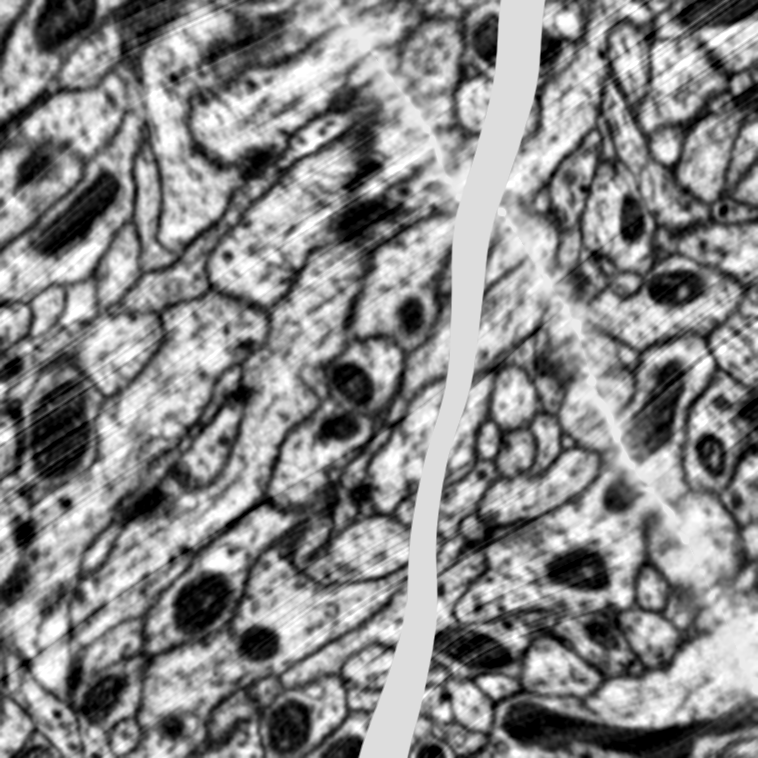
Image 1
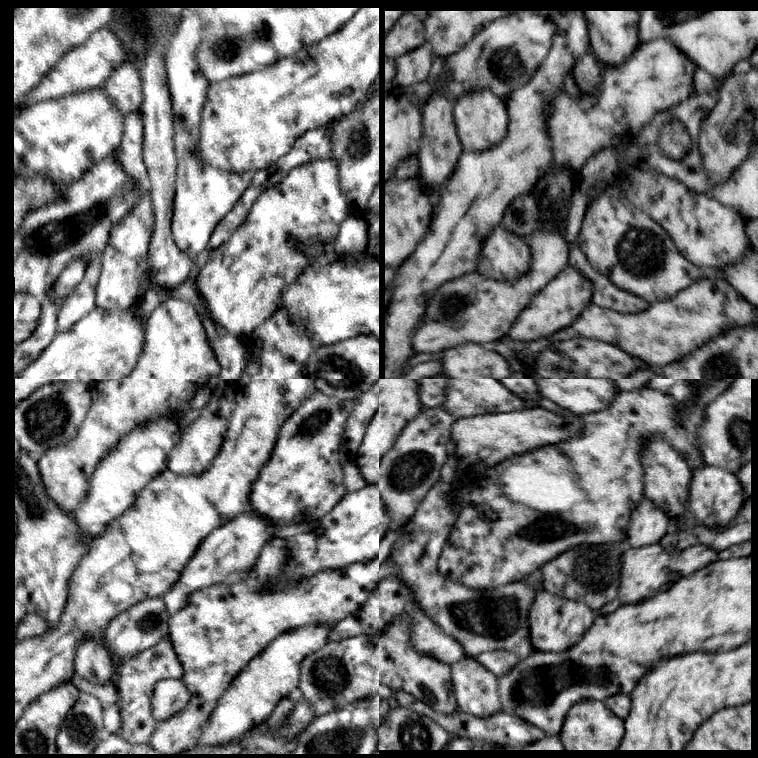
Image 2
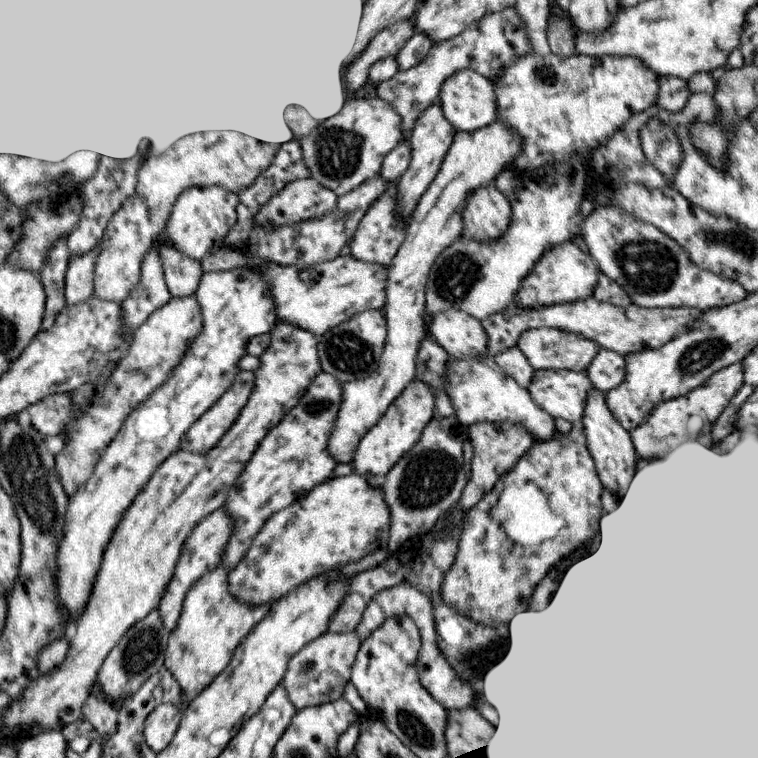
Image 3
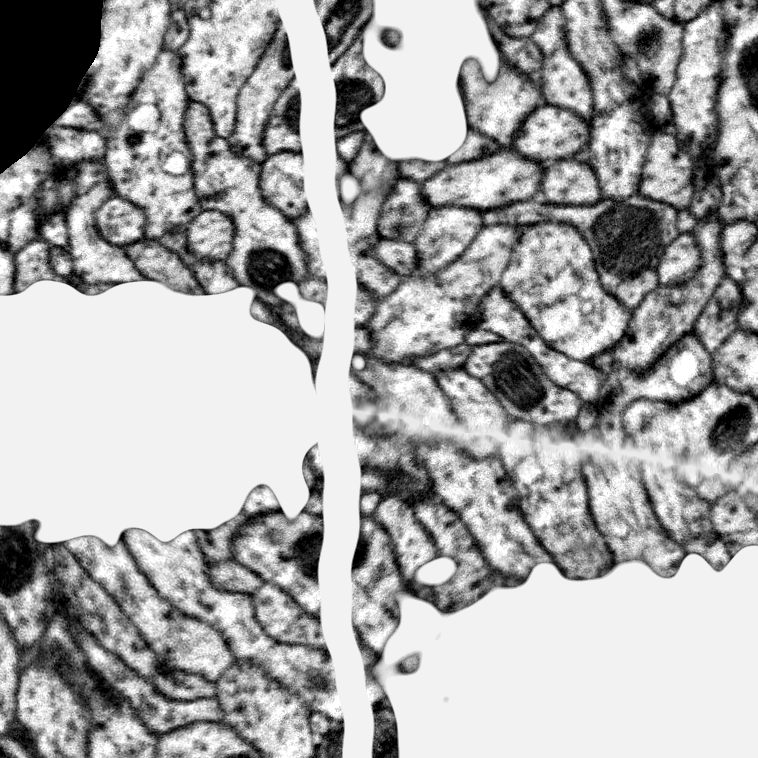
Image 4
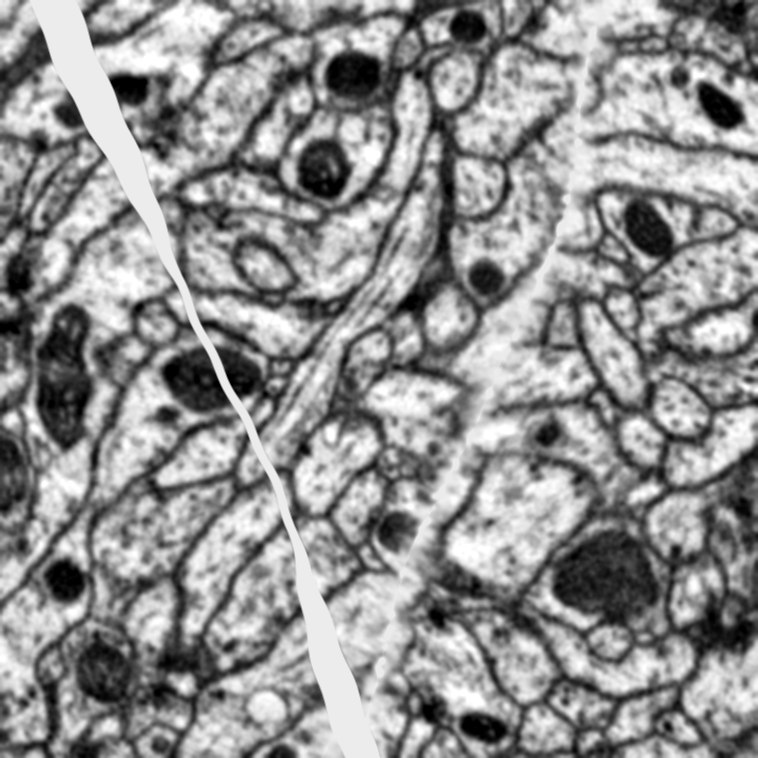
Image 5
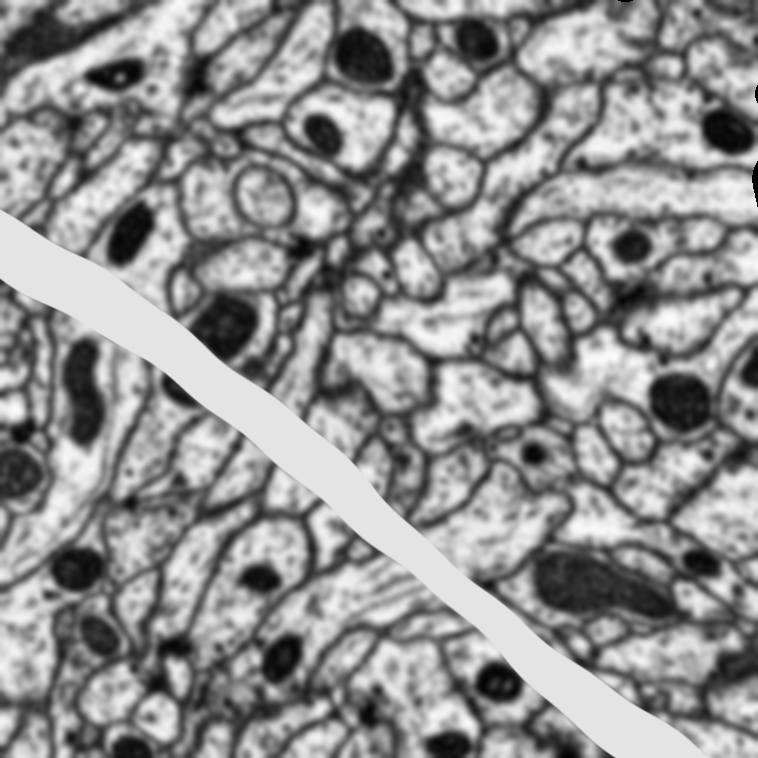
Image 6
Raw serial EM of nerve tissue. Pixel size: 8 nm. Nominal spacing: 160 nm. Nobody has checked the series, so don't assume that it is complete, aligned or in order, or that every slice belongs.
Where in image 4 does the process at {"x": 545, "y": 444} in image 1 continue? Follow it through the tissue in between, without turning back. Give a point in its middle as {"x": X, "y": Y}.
{"x": 402, "y": 257}

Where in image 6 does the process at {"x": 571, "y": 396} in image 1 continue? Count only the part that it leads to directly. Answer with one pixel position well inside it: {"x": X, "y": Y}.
{"x": 467, "y": 401}

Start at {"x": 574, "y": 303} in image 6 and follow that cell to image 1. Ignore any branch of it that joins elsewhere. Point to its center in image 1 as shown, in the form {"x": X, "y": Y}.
{"x": 618, "y": 386}

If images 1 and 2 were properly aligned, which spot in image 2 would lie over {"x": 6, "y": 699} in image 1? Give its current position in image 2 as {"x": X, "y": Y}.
{"x": 50, "y": 665}

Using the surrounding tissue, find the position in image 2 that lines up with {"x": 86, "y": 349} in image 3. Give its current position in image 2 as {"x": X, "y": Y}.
{"x": 75, "y": 363}

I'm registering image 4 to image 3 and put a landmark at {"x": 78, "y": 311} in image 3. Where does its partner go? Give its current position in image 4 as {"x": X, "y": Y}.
{"x": 234, "y": 685}

